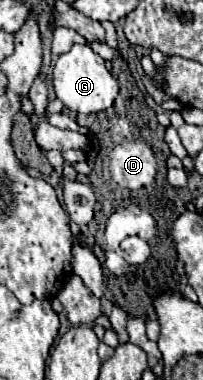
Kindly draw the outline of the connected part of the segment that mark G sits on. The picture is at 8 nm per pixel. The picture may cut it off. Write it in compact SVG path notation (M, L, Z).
M85 43L85 45L73 45L67 53L63 53L55 67L53 67L53 89L55 97L63 101L63 105L75 113L99 113L113 105L119 85L117 79L105 69L105 61Z

